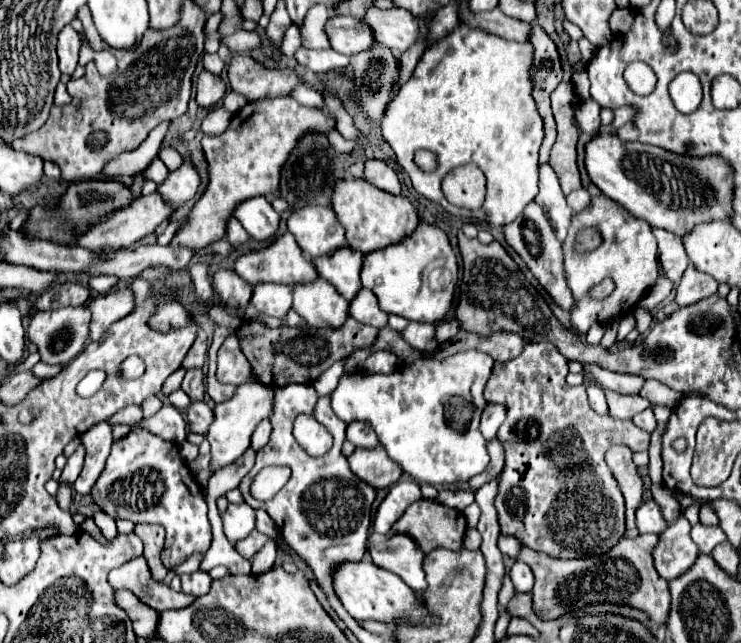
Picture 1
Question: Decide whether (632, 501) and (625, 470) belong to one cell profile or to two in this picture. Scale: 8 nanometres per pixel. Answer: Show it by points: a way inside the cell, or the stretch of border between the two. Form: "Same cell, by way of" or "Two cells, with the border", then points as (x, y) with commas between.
Same cell, by way of (626, 486)

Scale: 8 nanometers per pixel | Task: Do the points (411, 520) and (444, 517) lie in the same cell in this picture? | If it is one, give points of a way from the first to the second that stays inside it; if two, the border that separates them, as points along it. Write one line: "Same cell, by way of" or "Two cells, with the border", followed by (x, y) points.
Same cell, by way of (428, 520)

